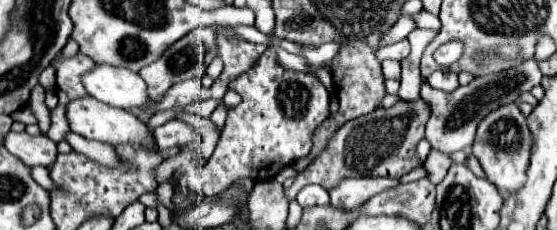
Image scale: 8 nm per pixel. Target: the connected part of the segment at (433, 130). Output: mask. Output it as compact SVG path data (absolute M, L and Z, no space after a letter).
M525 59L517 67L501 71L501 73L491 73L483 77L475 77L469 85L455 89L453 93L437 91L429 87L429 83L423 83L421 87L421 97L431 109L431 117L427 121L425 129L425 139L431 143L433 149L451 155L453 151L467 149L471 147L475 139L475 129L483 117L487 117L495 107L503 107L507 103L517 103L517 97L525 91L531 91L535 85L541 83L541 71L535 59Z

